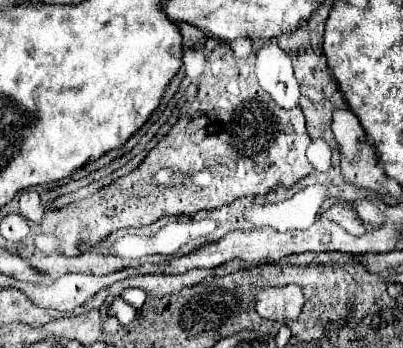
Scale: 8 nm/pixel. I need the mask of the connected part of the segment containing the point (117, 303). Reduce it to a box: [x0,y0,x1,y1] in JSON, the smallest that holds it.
[108,298,137,325]

